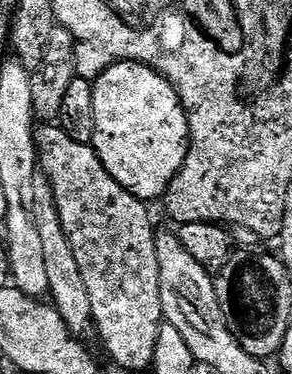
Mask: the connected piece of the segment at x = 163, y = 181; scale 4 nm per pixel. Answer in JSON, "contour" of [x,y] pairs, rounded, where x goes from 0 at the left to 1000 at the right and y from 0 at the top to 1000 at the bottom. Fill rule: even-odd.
{"contour":[[[404,166],[384,182],[370,182],[349,201],[322,219],[322,265],[329,267],[329,342],[322,345],[322,364],[315,388],[336,404],[349,436],[370,449],[380,471],[404,484],[418,497],[459,516],[490,540],[524,543],[524,529],[551,532],[568,511],[582,505],[596,476],[623,457],[623,441],[637,436],[637,420],[651,406],[651,321],[637,286],[616,278],[616,251],[592,219],[565,201],[545,195],[527,179],[490,174],[479,166]]]}

